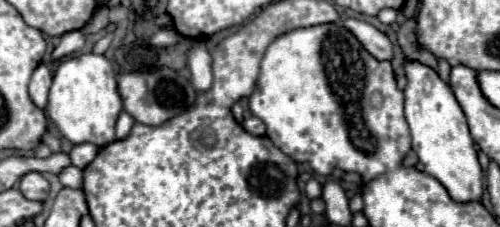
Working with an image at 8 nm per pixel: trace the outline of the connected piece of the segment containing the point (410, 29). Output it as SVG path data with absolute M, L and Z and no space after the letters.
M410 18L406 20L400 30L398 30L398 42L402 46L402 52L408 60L418 60L426 66L432 66L434 70L438 68L438 62L436 62L436 56L430 54L430 50L418 46L418 38L416 38L416 20Z

